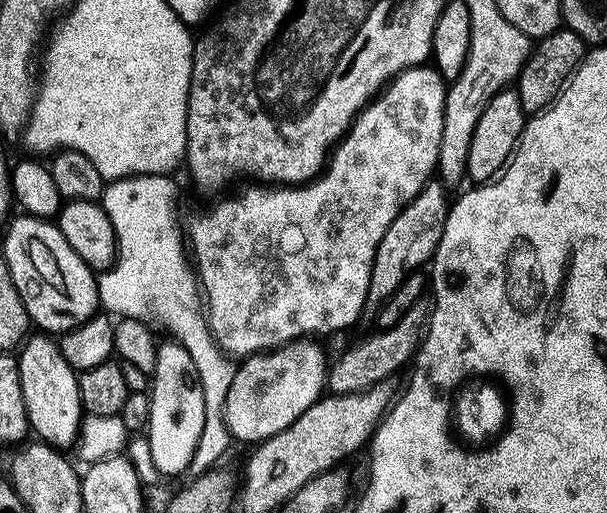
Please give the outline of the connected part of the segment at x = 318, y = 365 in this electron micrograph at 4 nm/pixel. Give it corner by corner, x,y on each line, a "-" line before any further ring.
301,340
289,342
287,346
279,347
271,352
253,354
251,358
239,367
234,376
234,384
230,388
230,396
226,400
224,419
233,439
237,443
252,442
259,444
269,442
274,436
286,432
296,421
308,411
315,402
319,402
326,390
330,358
324,355
324,350
316,340

